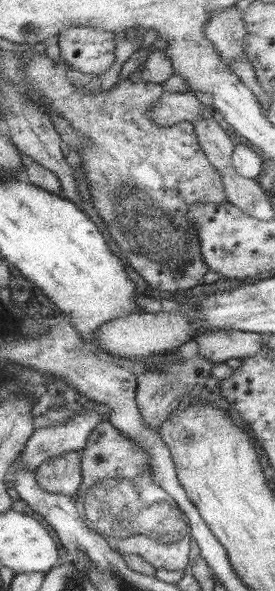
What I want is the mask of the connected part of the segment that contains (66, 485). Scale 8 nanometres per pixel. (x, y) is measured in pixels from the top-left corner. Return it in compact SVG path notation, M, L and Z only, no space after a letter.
M75 451L48 459L37 471L37 481L49 493L78 496L84 482L83 452Z

